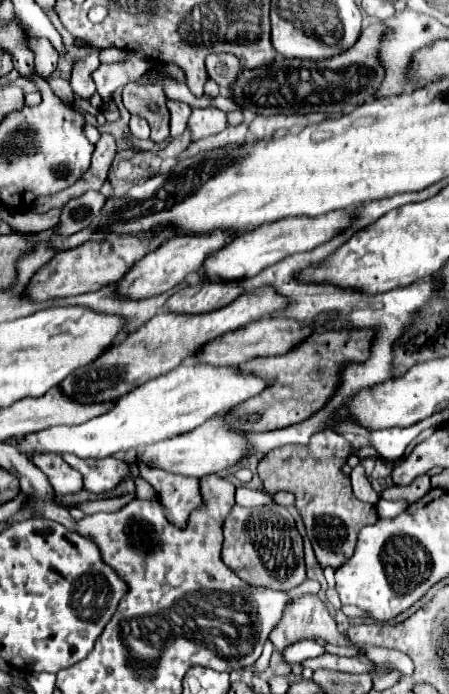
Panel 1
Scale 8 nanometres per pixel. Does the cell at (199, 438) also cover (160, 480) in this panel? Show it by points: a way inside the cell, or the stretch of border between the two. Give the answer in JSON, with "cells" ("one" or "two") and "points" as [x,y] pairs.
{"cells":"two","points":[[138,463],[142,462],[144,465],[151,466],[151,468],[161,469],[167,471],[168,473],[175,473],[176,475],[197,477],[199,480]]}

